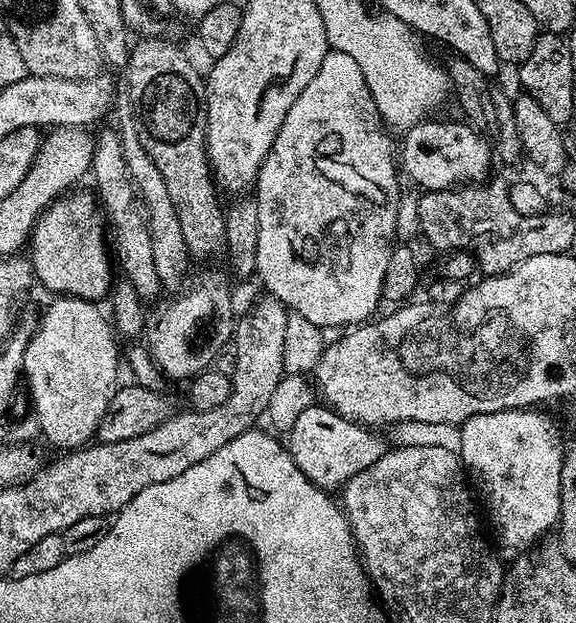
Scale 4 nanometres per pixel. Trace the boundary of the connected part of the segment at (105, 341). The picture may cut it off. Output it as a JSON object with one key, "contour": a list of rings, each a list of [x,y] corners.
{"contour":[[[59,295],[45,310],[38,332],[29,337],[24,354],[25,383],[32,401],[32,415],[38,422],[39,433],[50,444],[64,450],[77,450],[95,439],[100,422],[118,391],[117,372],[120,365],[118,344],[111,321],[102,314],[95,301],[77,296]]]}

